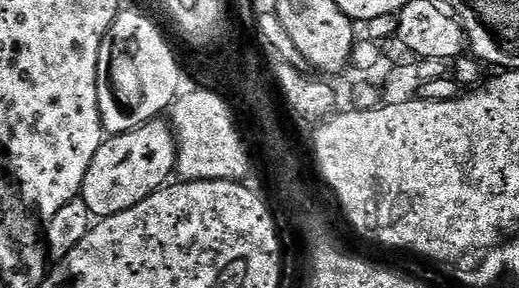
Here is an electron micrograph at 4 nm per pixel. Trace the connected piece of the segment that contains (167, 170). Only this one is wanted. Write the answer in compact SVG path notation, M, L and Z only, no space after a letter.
M162 118L150 120L136 130L119 132L103 139L100 150L96 150L96 158L92 158L92 166L88 166L88 174L84 178L80 193L80 199L88 206L91 217L101 218L128 210L144 202L144 198L158 191L175 175L178 167L178 141L173 127L164 121Z

